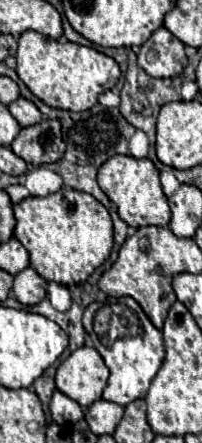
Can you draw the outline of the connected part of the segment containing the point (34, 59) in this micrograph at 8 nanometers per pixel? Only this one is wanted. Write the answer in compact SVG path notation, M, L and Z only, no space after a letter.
M24 31L18 39L16 73L24 85L46 105L70 111L86 111L98 103L98 95L112 89L120 79L118 63L86 45L48 39L36 31Z

